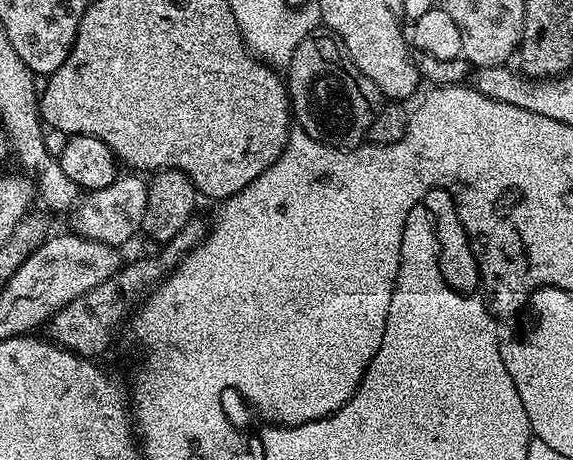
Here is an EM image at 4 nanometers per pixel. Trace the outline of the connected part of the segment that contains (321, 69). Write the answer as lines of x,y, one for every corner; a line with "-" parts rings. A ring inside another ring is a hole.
308,34
297,46
297,50
293,50
291,63
285,69
291,111
298,127
309,134
309,138
322,140
333,148
351,150
364,143
369,126
373,126
373,118
381,107
381,97
377,86
373,86
373,82
369,82
369,78
365,78
365,74
361,74
361,70
357,70
355,63
347,57
343,45
330,34
319,35

